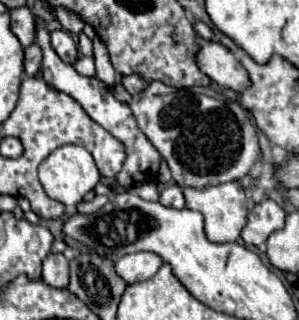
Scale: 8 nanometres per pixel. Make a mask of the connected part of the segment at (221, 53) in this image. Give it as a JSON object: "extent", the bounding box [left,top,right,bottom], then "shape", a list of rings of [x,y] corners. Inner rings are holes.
{"extent":[196,42,250,92],"shape":[[[202,42],[196,60],[200,70],[222,88],[230,88],[234,92],[250,88],[250,76],[246,74],[246,68],[228,52],[226,46],[218,42]]]}

